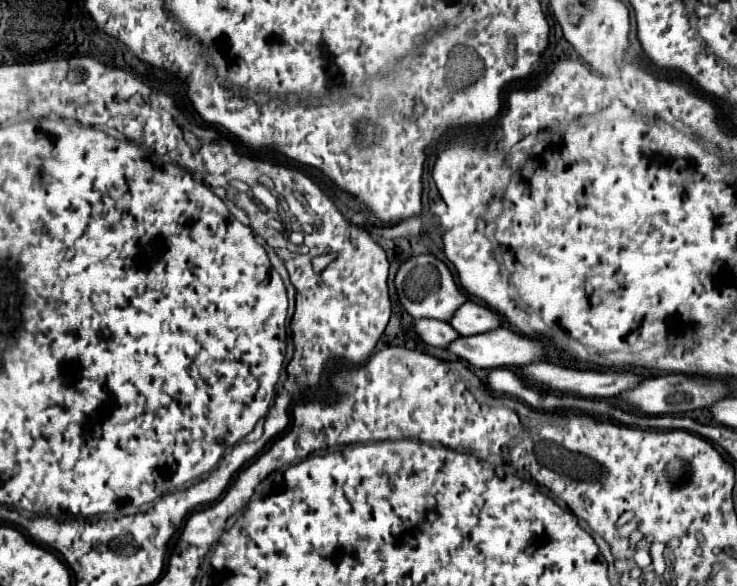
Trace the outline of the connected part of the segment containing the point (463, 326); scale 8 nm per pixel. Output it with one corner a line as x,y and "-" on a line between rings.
468,301
454,313
450,325
460,335
478,335
484,331
492,331
496,327
502,327
502,317
484,305

